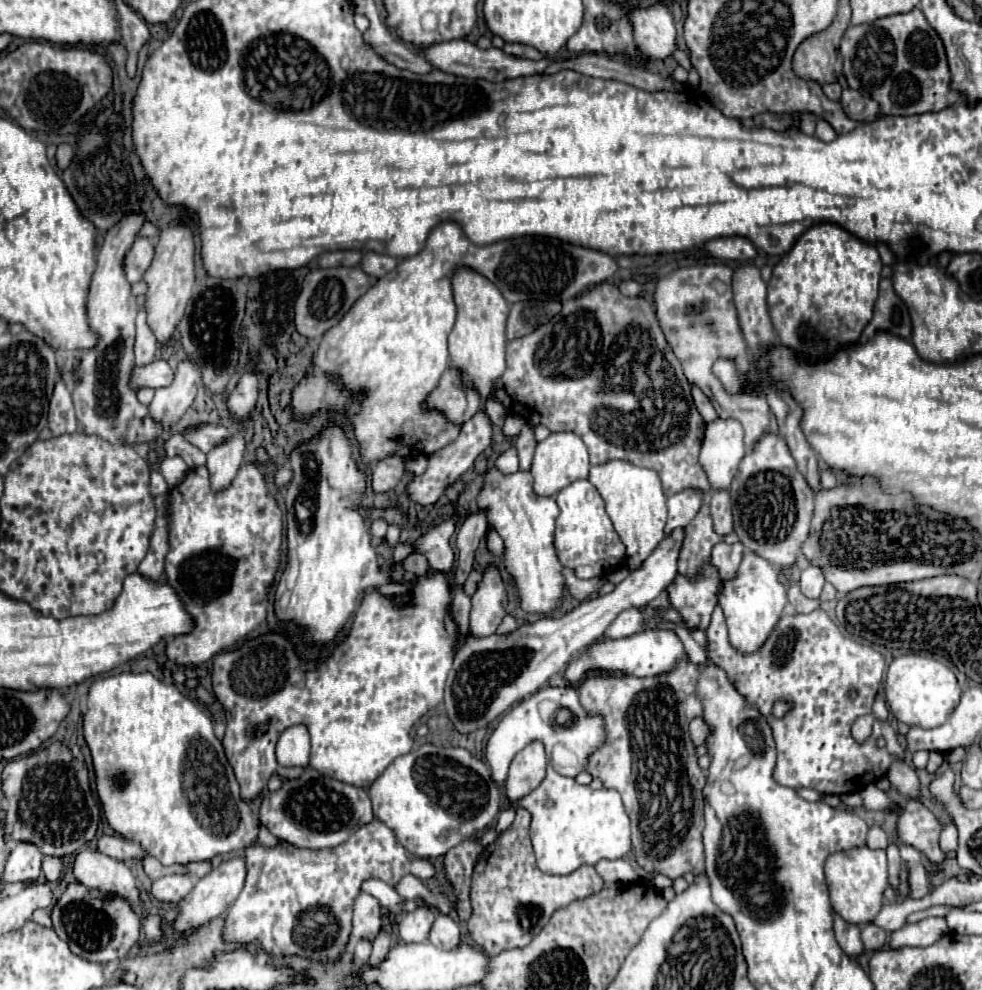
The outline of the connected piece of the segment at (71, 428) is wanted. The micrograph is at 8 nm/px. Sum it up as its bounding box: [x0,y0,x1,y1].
[48,382,78,436]

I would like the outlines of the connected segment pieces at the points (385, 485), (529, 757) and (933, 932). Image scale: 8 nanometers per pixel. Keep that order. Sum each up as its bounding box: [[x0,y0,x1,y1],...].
[[372,454,404,492],[506,740,546,802],[890,916,948,948]]

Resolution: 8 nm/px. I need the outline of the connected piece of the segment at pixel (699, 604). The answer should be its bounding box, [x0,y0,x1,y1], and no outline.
[672,566,720,630]

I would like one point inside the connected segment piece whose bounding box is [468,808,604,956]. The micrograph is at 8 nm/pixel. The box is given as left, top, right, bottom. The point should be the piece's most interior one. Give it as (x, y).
(512, 899)

